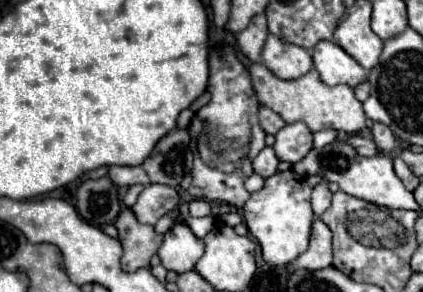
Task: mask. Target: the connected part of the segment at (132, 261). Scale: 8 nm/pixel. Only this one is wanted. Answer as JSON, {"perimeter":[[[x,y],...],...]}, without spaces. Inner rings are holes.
{"perimeter":[[[122,209],[114,225],[118,229],[118,239],[124,247],[122,269],[134,273],[140,267],[150,267],[150,259],[162,245],[164,235],[158,233],[154,225],[138,223],[132,209]]]}

